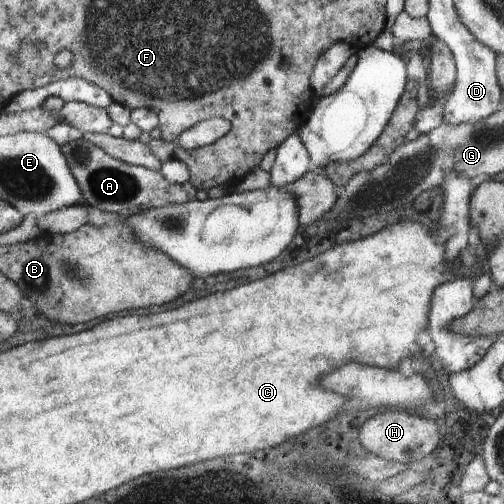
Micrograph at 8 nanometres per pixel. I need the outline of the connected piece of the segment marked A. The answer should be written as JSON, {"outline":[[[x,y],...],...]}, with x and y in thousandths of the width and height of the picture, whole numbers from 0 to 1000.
{"outline":[[[173,276],[125,288],[125,306],[155,357],[173,405],[210,423],[246,423],[260,415],[298,405],[367,405],[387,391],[397,391],[379,359],[353,367],[335,361],[317,339],[306,339],[276,327],[258,327],[214,308],[202,294]]]}

